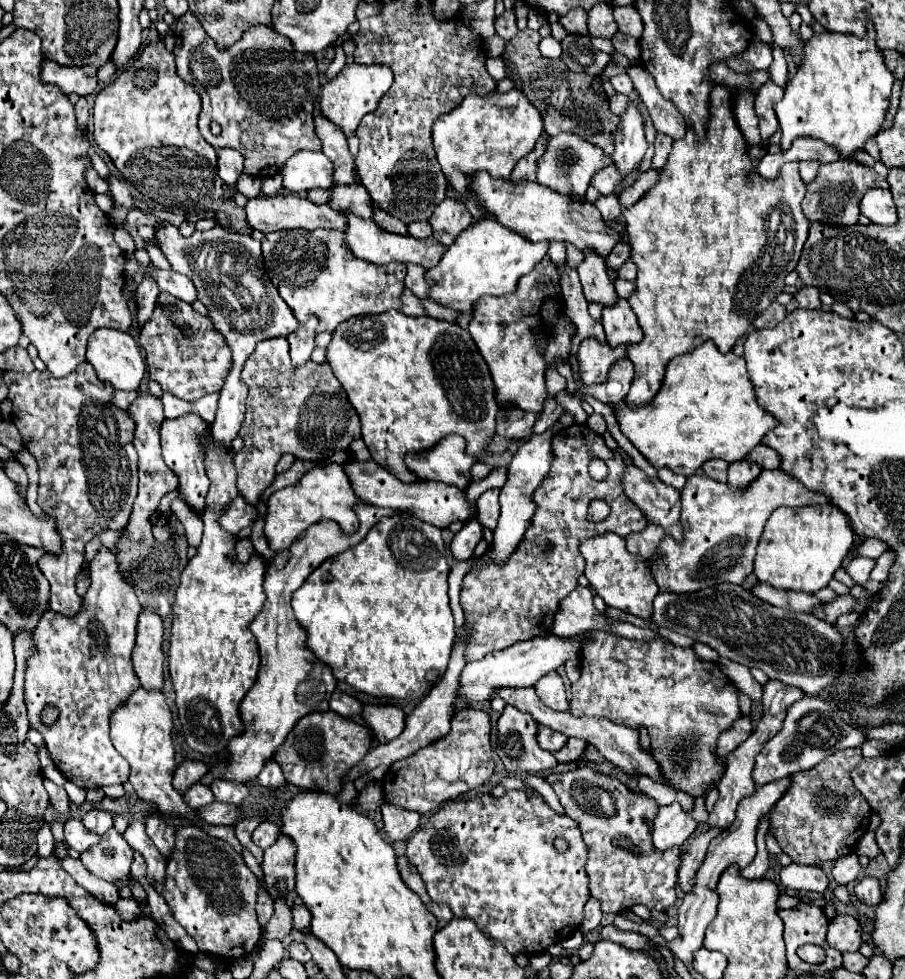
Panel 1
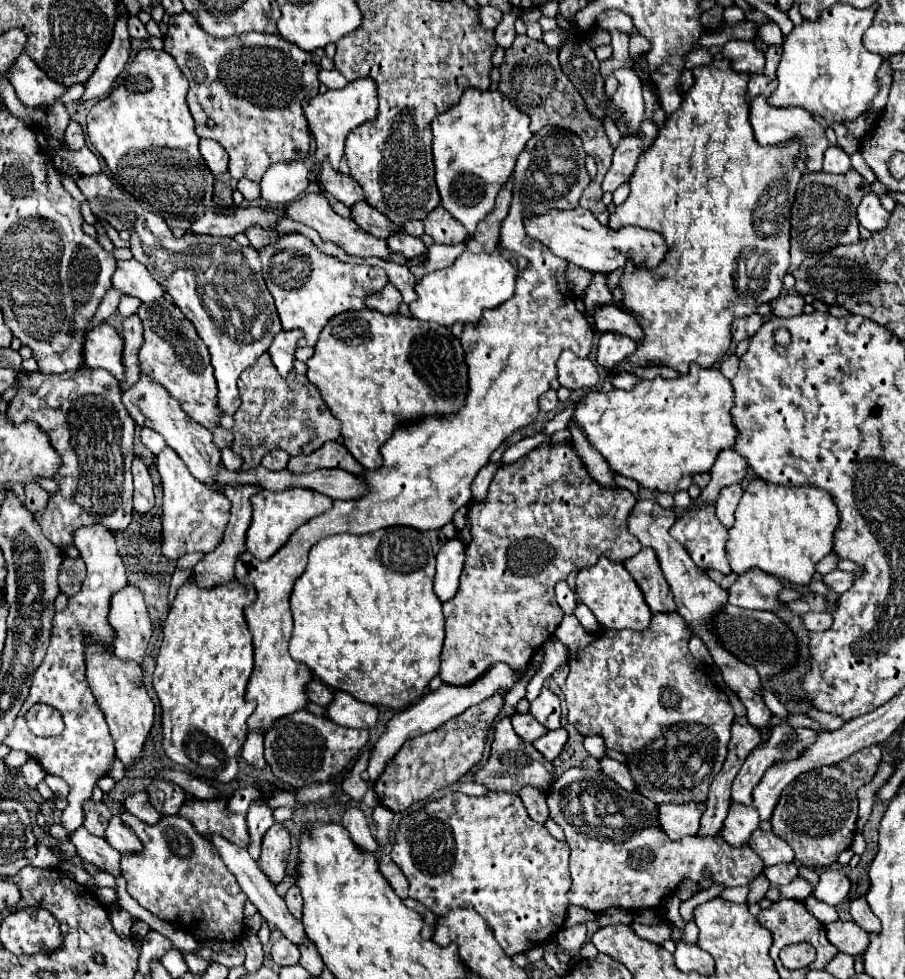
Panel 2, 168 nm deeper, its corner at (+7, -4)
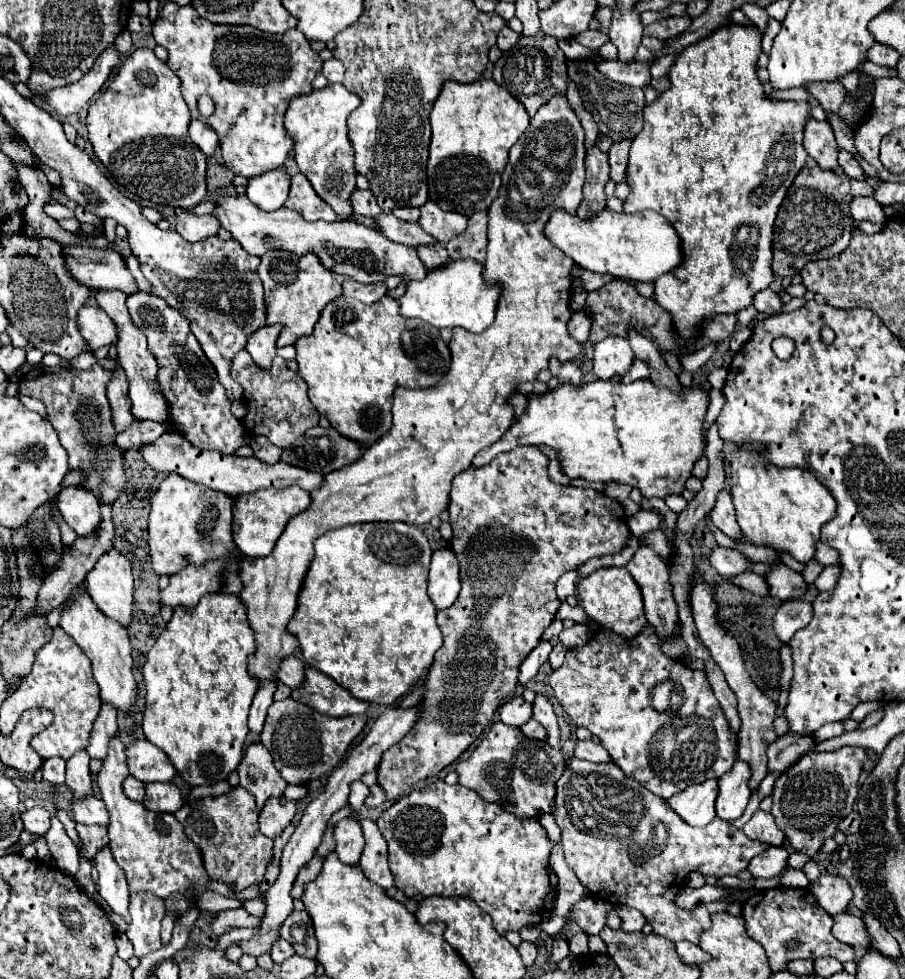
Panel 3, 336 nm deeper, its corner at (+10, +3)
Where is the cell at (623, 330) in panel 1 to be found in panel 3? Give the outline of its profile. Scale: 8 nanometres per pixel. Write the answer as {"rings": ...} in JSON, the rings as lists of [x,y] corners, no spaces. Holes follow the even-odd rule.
{"rings":[[[608,337],[594,347],[594,373],[598,379],[624,375],[634,361],[632,349],[624,337]]]}

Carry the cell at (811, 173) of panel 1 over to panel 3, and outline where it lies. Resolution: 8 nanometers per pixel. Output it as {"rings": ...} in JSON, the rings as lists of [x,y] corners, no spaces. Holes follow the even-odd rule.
{"rings":[[[808,117],[804,127],[804,147],[822,169],[834,169],[838,165],[838,145],[828,121],[816,121],[814,117]]]}

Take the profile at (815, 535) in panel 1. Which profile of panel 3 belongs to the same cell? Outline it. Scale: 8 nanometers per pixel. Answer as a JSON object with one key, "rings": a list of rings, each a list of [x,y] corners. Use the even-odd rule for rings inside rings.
{"rings":[[[756,443],[748,449],[738,449],[732,455],[730,467],[730,493],[742,529],[742,537],[734,541],[764,545],[778,553],[790,553],[800,563],[808,563],[816,553],[822,525],[836,515],[832,493],[808,471],[772,467]]]}

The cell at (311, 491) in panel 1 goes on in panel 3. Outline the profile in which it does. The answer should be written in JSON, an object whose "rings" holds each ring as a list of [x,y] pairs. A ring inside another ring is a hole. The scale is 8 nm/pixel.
{"rings":[[[286,487],[286,489],[260,489],[254,493],[238,495],[238,501],[234,505],[234,543],[246,557],[266,557],[274,549],[274,543],[282,535],[286,523],[290,517],[306,511],[312,503],[312,497],[308,491],[300,487]]]}

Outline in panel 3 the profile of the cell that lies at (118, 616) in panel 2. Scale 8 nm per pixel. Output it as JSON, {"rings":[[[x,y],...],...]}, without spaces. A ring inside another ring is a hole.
{"rings":[[[110,549],[108,553],[104,553],[98,563],[94,565],[94,569],[88,573],[86,577],[88,583],[88,593],[92,597],[92,601],[98,605],[98,609],[112,621],[120,623],[124,629],[128,629],[128,625],[134,619],[134,577],[132,577],[132,567],[130,561],[120,555],[116,549]]]}

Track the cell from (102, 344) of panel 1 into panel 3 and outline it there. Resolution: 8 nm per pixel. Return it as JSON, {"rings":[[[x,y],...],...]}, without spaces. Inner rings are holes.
{"rings":[[[86,305],[78,313],[78,329],[90,351],[108,347],[116,341],[116,323],[96,305]]]}

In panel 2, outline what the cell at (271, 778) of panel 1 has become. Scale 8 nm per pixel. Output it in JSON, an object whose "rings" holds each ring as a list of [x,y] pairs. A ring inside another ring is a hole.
{"rings":[[[249,732],[241,756],[243,756],[253,768],[259,768],[259,770],[261,770],[261,768],[267,766],[265,758],[263,758],[263,732]]]}

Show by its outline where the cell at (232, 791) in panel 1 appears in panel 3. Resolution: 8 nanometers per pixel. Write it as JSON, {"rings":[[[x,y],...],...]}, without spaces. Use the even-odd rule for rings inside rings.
{"rings":[[[140,739],[126,749],[126,763],[130,775],[140,779],[142,783],[176,779],[176,769],[172,767],[170,759],[164,755],[164,751],[160,751],[146,739]]]}

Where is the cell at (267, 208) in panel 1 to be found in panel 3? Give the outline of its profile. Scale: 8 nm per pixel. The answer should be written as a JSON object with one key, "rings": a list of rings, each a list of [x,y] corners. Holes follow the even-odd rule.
{"rings":[[[182,211],[178,215],[176,227],[174,227],[186,241],[200,241],[206,237],[212,237],[220,231],[220,225],[216,223],[214,215],[194,215],[190,211]]]}

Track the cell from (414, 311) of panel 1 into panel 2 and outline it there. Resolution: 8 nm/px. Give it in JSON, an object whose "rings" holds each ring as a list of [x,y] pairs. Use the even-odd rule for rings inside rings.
{"rings":[[[387,284],[381,292],[377,294],[371,294],[367,300],[365,300],[365,306],[367,308],[373,308],[381,314],[393,314],[397,312],[397,306],[401,304],[401,294],[399,290],[395,290],[395,286]]]}

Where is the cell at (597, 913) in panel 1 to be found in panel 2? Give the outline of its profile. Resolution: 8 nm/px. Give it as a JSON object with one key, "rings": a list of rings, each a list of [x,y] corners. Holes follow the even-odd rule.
{"rings":[[[577,924],[573,928],[563,928],[559,930],[557,934],[557,942],[563,950],[567,952],[575,952],[579,950],[587,940],[587,930],[585,930],[585,924]]]}

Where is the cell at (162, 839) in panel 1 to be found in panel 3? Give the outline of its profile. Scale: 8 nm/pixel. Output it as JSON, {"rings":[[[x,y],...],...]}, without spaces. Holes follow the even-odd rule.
{"rings":[[[128,775],[126,779],[124,779],[124,793],[130,797],[130,799],[134,799],[134,801],[144,801],[144,783],[140,783],[136,777],[132,777],[132,775]]]}

